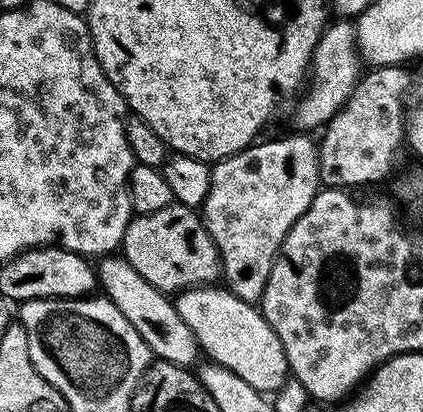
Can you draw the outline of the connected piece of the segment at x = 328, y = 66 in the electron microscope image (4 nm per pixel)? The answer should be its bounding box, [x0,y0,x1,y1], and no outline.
[295,20,362,132]

